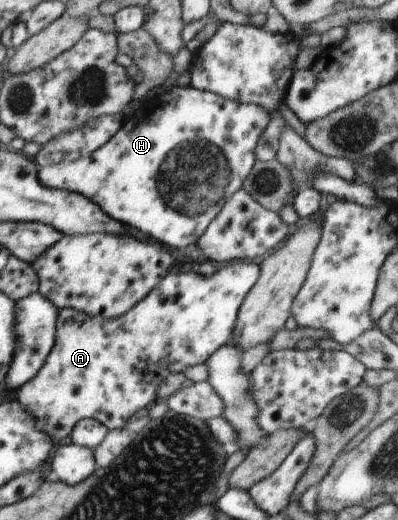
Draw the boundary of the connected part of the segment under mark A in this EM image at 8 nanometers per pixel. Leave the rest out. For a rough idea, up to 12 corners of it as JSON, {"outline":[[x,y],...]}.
{"outline":[[260,265],[169,272],[113,320],[59,313],[20,405],[121,430],[232,337]]}

